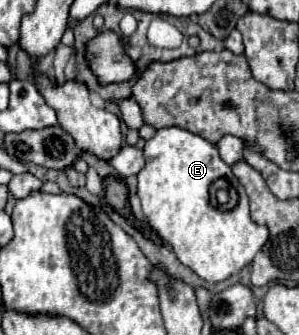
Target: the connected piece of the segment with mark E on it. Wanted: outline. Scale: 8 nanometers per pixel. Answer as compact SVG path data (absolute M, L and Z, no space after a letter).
M164 127L146 141L144 159L146 165L138 173L138 197L142 201L144 217L150 227L166 243L172 245L176 257L184 265L188 265L204 281L218 283L252 263L254 255L268 241L268 227L252 221L244 185L236 179L232 167L220 157L216 143L210 143L204 137L182 127Z

